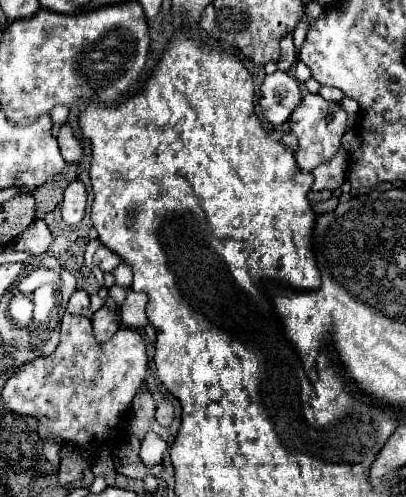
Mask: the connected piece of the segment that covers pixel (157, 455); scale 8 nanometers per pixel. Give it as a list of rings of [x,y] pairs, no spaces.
[[[149,432],[149,434],[145,436],[145,440],[141,442],[139,458],[141,458],[141,462],[143,462],[145,466],[155,466],[155,464],[161,464],[165,450],[167,450],[167,442],[165,442],[161,436]]]

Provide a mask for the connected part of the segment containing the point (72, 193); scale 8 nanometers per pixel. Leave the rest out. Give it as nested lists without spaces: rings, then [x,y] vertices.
[[[73,180],[67,190],[65,190],[65,200],[61,202],[61,214],[63,220],[69,226],[75,226],[81,222],[81,218],[85,216],[85,206],[87,206],[87,194],[85,194],[85,186],[81,180]]]

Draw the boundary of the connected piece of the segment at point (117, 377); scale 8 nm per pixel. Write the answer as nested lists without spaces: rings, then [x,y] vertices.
[[[65,314],[61,322],[61,342],[51,356],[37,358],[21,364],[3,386],[3,400],[15,414],[33,416],[39,420],[39,436],[53,438],[57,442],[71,444],[75,448],[89,448],[93,444],[117,444],[123,442],[125,420],[131,412],[131,402],[137,392],[147,388],[147,344],[143,336],[133,328],[119,328],[117,334],[105,344],[90,345],[91,319]]]

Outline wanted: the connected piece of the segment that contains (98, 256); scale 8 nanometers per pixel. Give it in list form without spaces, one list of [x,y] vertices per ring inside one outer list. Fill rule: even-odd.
[[[99,246],[97,252],[95,252],[95,256],[93,256],[93,262],[95,262],[95,266],[99,266],[103,272],[113,272],[113,270],[117,268],[117,264],[121,262],[121,258],[115,256],[115,252],[111,252],[109,248]]]

